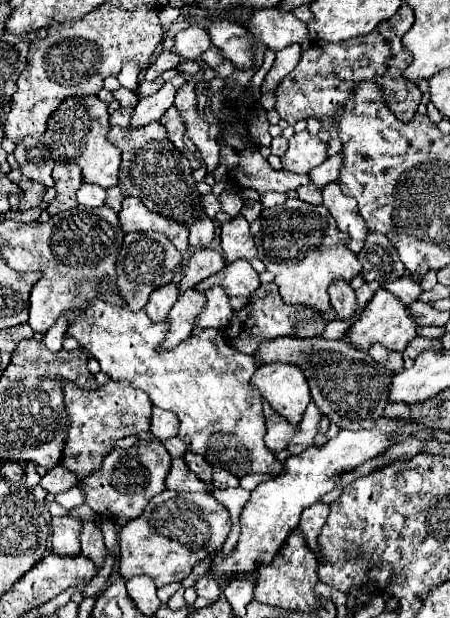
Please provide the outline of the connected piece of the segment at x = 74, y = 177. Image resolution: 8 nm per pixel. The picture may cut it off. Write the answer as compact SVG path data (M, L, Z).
M57 163L53 167L53 179L55 179L55 191L57 197L53 199L53 203L49 205L47 213L55 215L61 211L69 211L73 207L77 207L77 199L75 193L83 183L81 177L81 169L77 169L77 165L65 165L65 163Z

